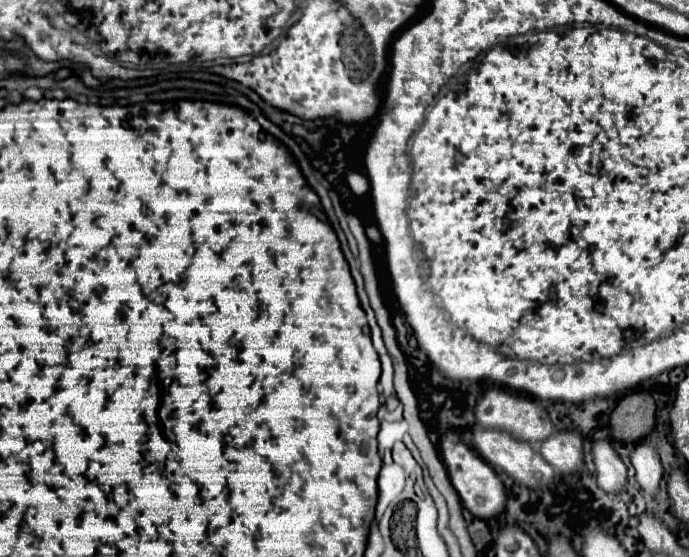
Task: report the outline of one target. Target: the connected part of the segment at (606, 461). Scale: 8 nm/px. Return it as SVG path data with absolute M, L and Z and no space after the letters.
M603 439L593 445L593 461L597 467L597 485L607 495L621 495L627 489L627 467L613 451L611 441Z

